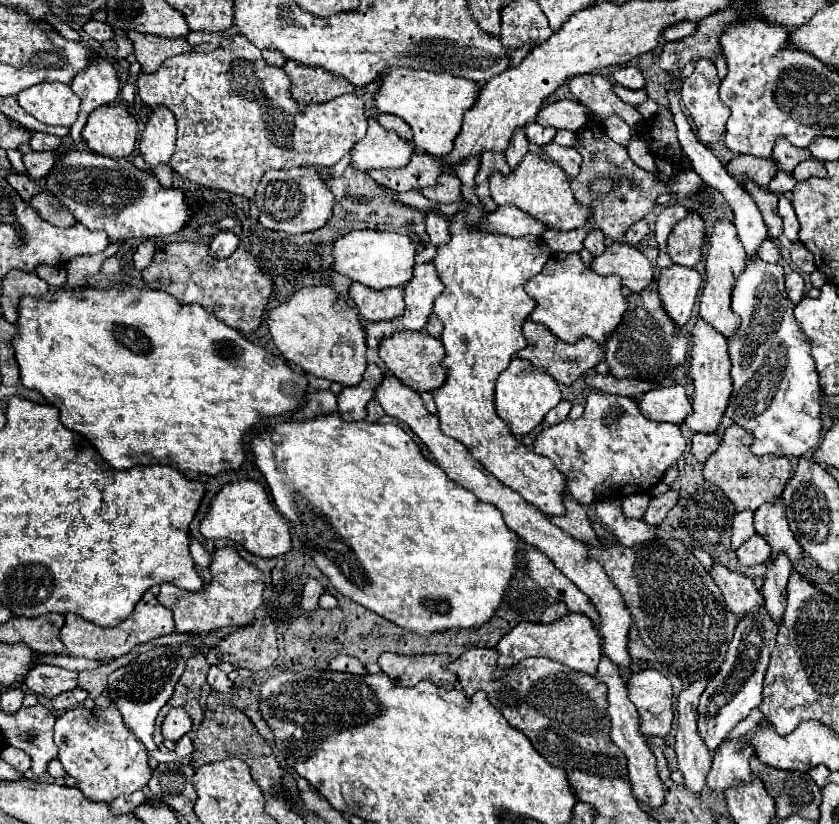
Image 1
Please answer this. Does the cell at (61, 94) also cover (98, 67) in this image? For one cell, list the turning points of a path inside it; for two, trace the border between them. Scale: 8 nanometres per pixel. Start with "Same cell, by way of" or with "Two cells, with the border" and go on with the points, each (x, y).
Two cells, with the border (70, 84), (72, 91), (80, 98), (81, 101), (78, 120), (70, 128)

